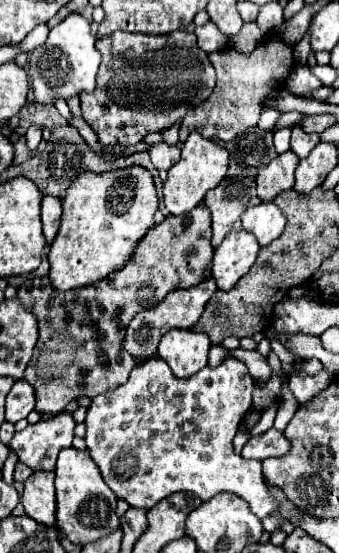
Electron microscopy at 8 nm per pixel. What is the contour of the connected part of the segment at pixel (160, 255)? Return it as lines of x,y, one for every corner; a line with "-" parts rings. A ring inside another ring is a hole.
199,205
191,213
165,217
163,223
155,225
139,241
133,257
97,285
59,293
49,277
25,281
17,297
21,305
35,315
39,327
39,341
23,375
23,381
35,387
35,411
41,415
55,415
75,397
95,397
127,381
135,367
133,355
123,349
131,319
139,311
157,305
169,291
203,281
213,253
211,213
205,205

